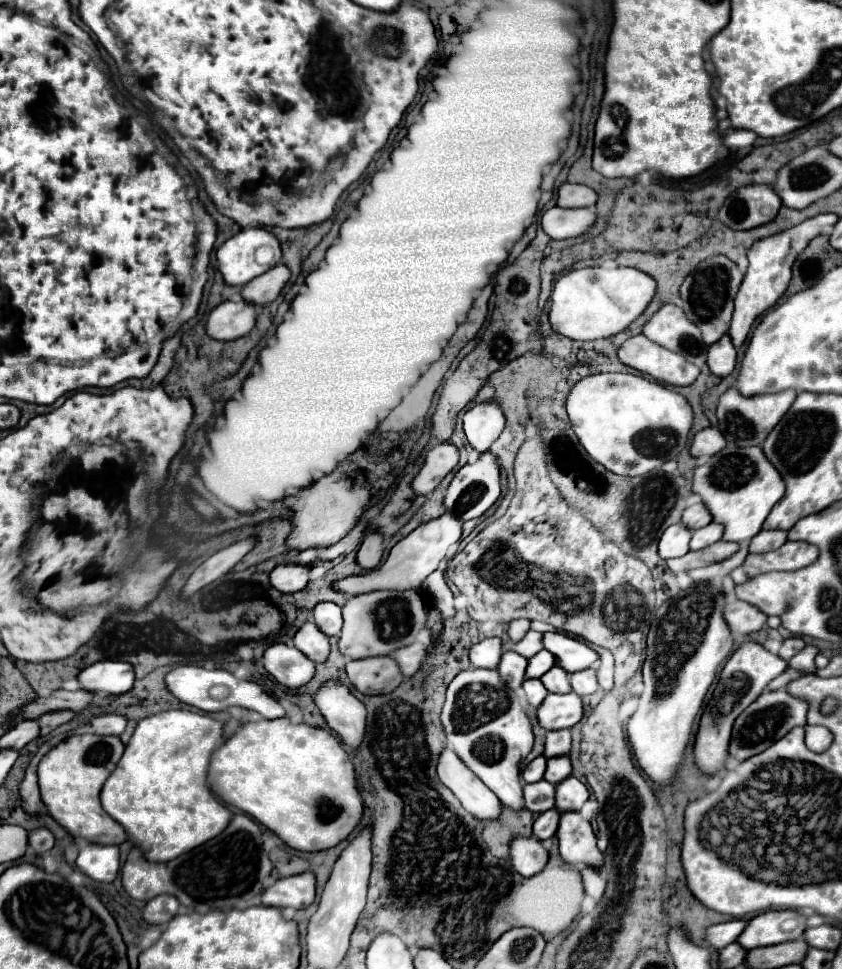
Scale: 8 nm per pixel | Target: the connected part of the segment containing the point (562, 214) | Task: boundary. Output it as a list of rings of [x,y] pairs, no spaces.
[[[553,206],[541,216],[541,228],[543,232],[553,240],[565,240],[581,236],[585,230],[589,230],[595,222],[595,210],[593,208],[559,208]]]

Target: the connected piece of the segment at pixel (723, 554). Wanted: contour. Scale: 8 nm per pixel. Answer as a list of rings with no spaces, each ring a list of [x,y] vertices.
[[[715,542],[703,550],[697,550],[697,552],[687,552],[685,556],[681,558],[673,558],[673,560],[667,560],[667,566],[673,570],[673,572],[687,572],[687,570],[693,570],[693,568],[703,568],[703,566],[709,566],[713,562],[721,562],[729,556],[733,556],[733,552],[737,552],[741,546],[735,544],[735,542]]]

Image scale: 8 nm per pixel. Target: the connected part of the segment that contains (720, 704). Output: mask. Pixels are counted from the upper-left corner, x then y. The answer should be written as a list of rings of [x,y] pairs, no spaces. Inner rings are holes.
[[[745,642],[743,646],[739,646],[739,650],[733,652],[725,668],[721,670],[713,696],[701,716],[701,724],[699,724],[699,732],[695,740],[695,764],[703,772],[715,774],[725,766],[727,746],[729,746],[731,728],[733,728],[735,718],[765,690],[765,686],[777,676],[777,670],[785,670],[785,668],[787,668],[785,660],[761,648],[757,642]]]

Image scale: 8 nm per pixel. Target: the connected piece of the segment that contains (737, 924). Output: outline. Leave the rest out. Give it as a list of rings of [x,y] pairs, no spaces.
[[[729,920],[729,922],[723,922],[723,924],[709,926],[707,928],[707,940],[709,940],[711,946],[721,950],[727,944],[733,944],[741,936],[745,926],[747,926],[747,920]]]

